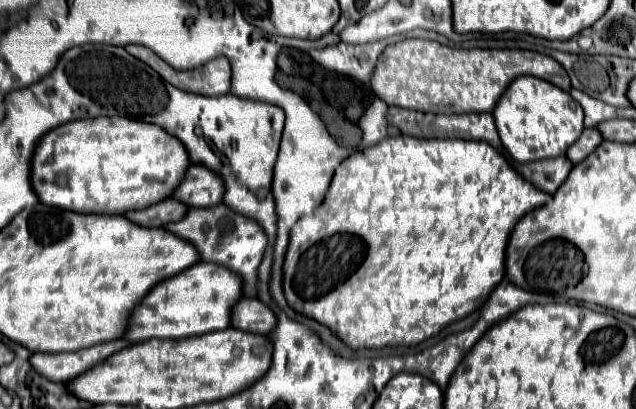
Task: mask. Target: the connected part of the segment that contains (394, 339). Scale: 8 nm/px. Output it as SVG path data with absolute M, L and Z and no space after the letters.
M409 135L385 137L381 143L373 147L353 151L351 157L347 157L339 165L331 181L331 187L325 195L325 201L315 213L317 225L313 229L309 229L309 223L295 223L295 243L293 243L293 229L291 229L291 241L289 241L289 249L287 249L285 265L283 265L283 289L285 289L287 303L295 311L305 313L317 319L319 323L325 323L353 349L363 349L363 347L379 349L387 345L417 345L437 335L449 323L465 319L467 315L477 311L487 301L487 293L495 289L495 285L499 285L505 277L505 249L507 249L507 241L509 241L509 235L515 223L531 209L543 207L549 201L551 201L549 193L531 185L521 173L515 171L515 167L505 155L501 155L495 147L491 147L485 141L417 139Z

